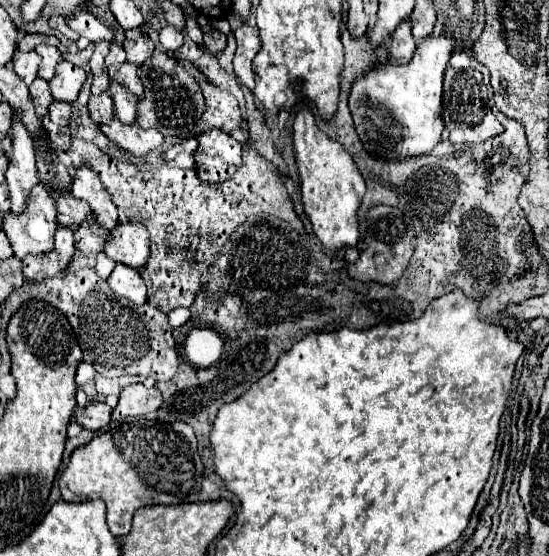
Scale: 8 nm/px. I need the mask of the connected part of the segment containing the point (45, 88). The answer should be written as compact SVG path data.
M37 77L31 87L29 87L29 95L31 95L31 101L33 101L33 107L35 107L35 113L39 115L39 119L47 113L47 107L53 103L53 97L51 97L51 91L49 91L49 85L45 79Z

